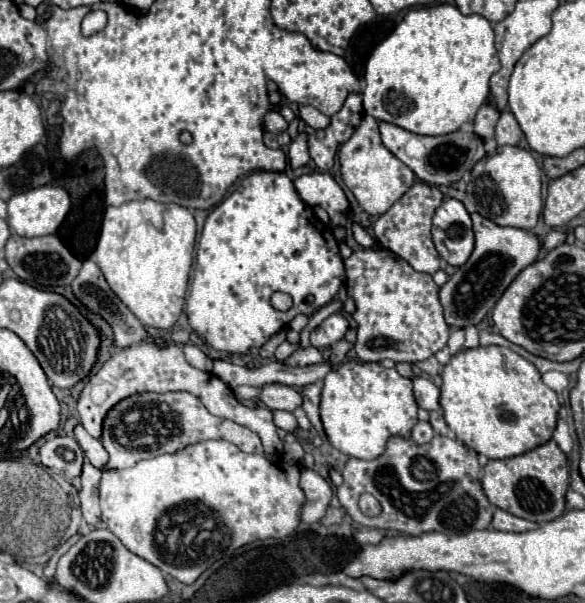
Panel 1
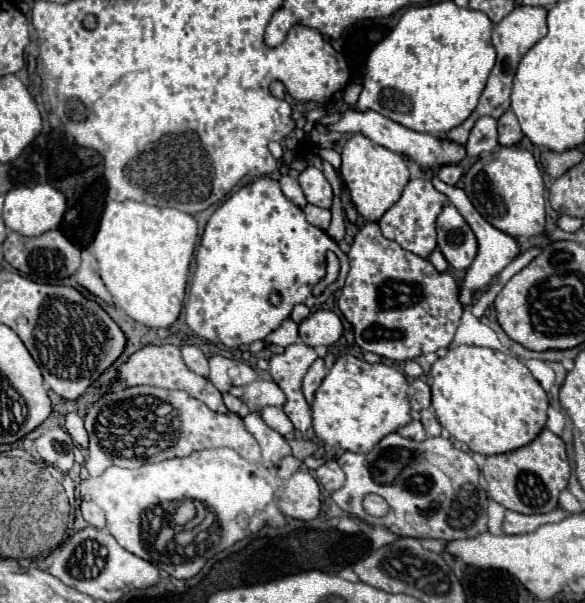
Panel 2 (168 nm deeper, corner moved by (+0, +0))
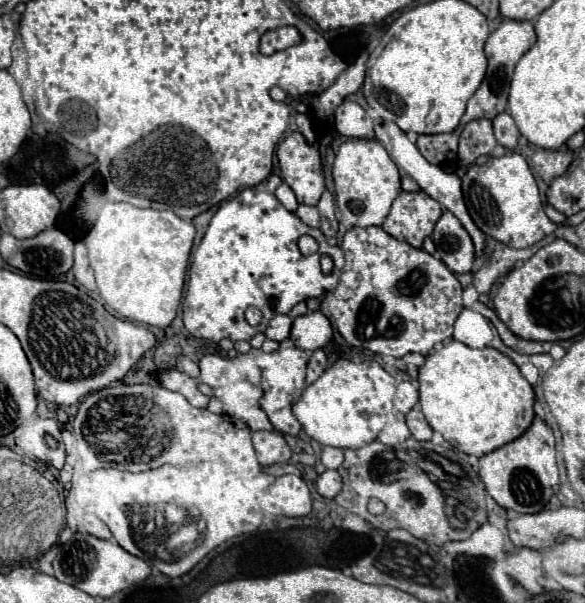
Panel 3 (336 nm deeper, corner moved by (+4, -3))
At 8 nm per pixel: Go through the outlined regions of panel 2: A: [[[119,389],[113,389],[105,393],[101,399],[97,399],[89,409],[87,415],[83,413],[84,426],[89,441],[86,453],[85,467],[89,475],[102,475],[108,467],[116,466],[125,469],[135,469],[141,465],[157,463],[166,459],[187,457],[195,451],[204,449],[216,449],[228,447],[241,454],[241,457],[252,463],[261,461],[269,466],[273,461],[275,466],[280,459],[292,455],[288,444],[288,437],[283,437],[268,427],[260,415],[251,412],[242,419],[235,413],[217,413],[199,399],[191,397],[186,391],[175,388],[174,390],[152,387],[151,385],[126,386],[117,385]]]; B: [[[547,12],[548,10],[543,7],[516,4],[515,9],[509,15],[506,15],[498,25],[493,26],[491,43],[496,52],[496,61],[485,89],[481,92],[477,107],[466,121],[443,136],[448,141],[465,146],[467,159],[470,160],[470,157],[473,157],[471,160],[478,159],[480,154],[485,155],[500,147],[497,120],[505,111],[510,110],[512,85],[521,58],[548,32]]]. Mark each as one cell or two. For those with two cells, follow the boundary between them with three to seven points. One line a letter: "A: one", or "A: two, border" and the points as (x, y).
A: two, border (243, 419), (246, 430), (254, 438), (262, 453)
B: two, border (496, 120), (489, 115), (479, 116), (470, 128), (465, 145)

